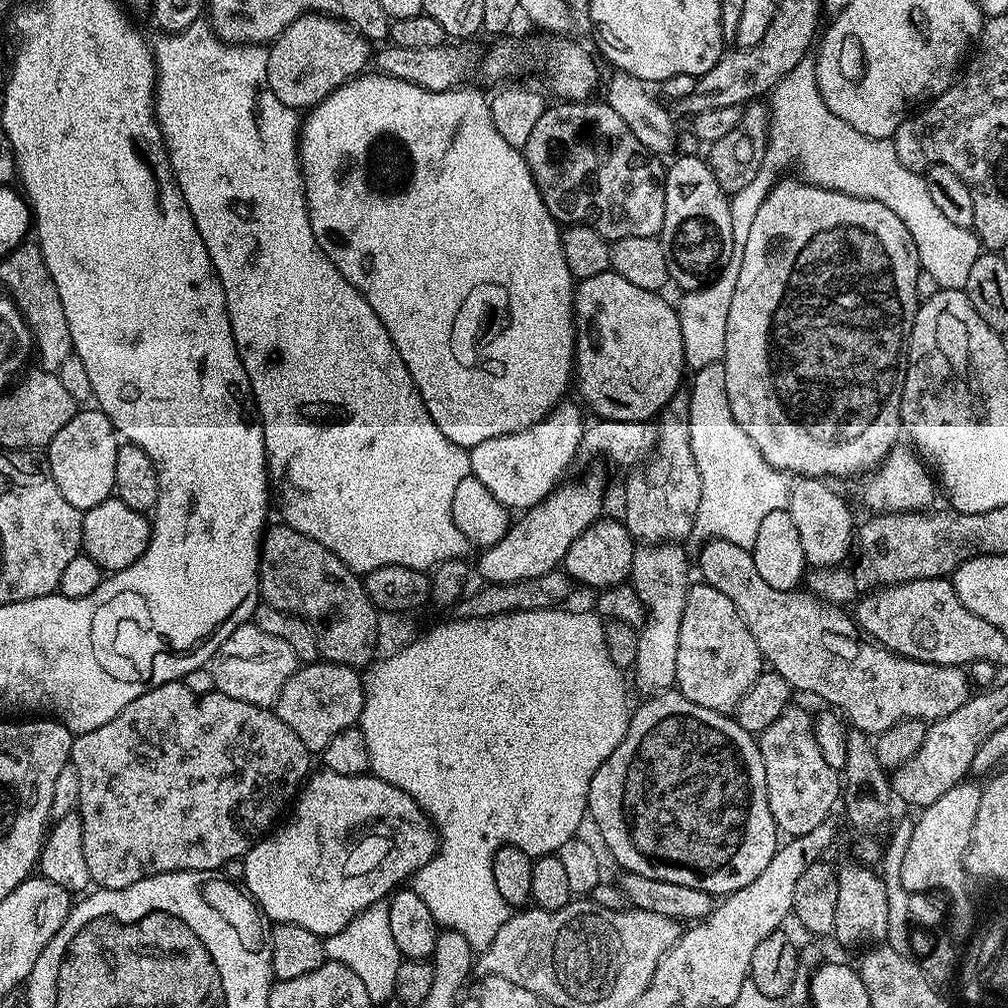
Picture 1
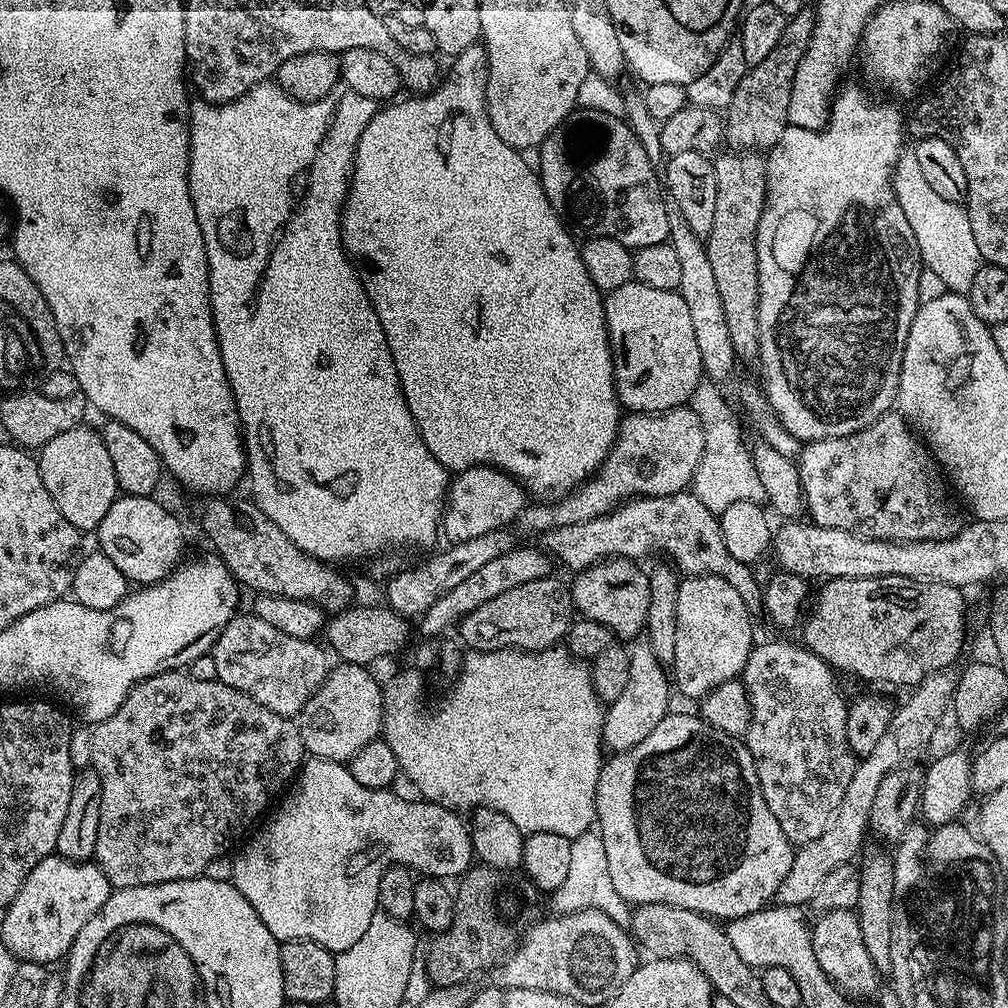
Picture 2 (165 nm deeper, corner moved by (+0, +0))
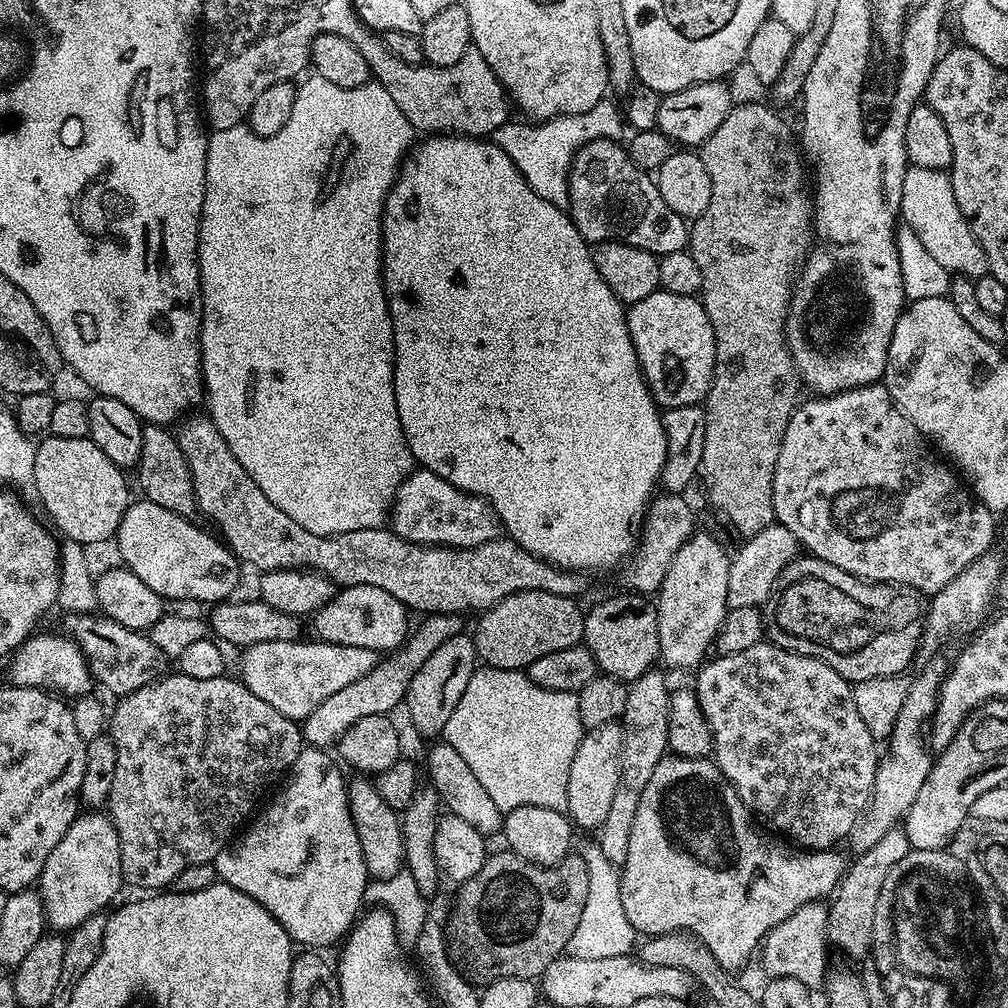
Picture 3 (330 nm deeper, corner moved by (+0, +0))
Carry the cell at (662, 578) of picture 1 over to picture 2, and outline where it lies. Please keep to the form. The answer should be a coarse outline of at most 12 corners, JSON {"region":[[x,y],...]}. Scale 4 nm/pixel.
{"region":[[630,644],[626,690],[604,713],[609,753],[638,746],[670,711],[670,672]]}

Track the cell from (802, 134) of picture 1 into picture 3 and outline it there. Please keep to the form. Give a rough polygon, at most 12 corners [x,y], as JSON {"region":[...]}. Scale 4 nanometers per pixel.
{"region":[[909,167],[903,223],[950,274],[989,275],[947,171]]}

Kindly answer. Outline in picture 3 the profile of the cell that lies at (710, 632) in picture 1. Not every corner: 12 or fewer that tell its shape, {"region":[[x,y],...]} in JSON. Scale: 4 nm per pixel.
{"region":[[693,531],[654,600],[659,659],[705,663],[729,610],[730,552]]}

